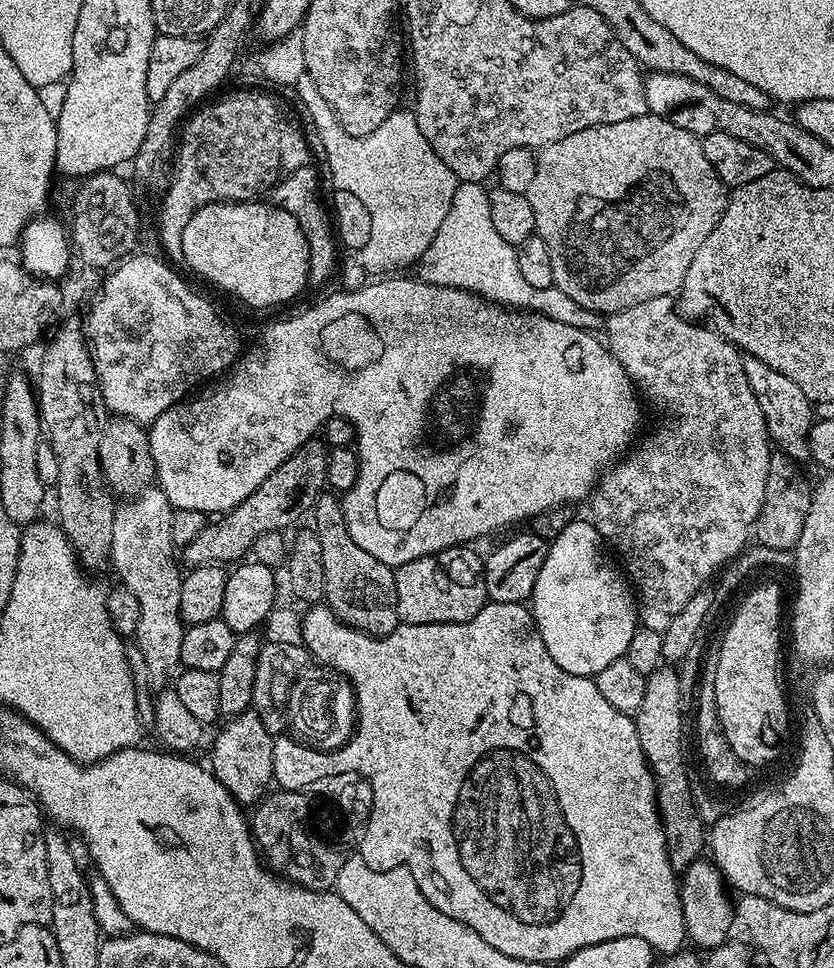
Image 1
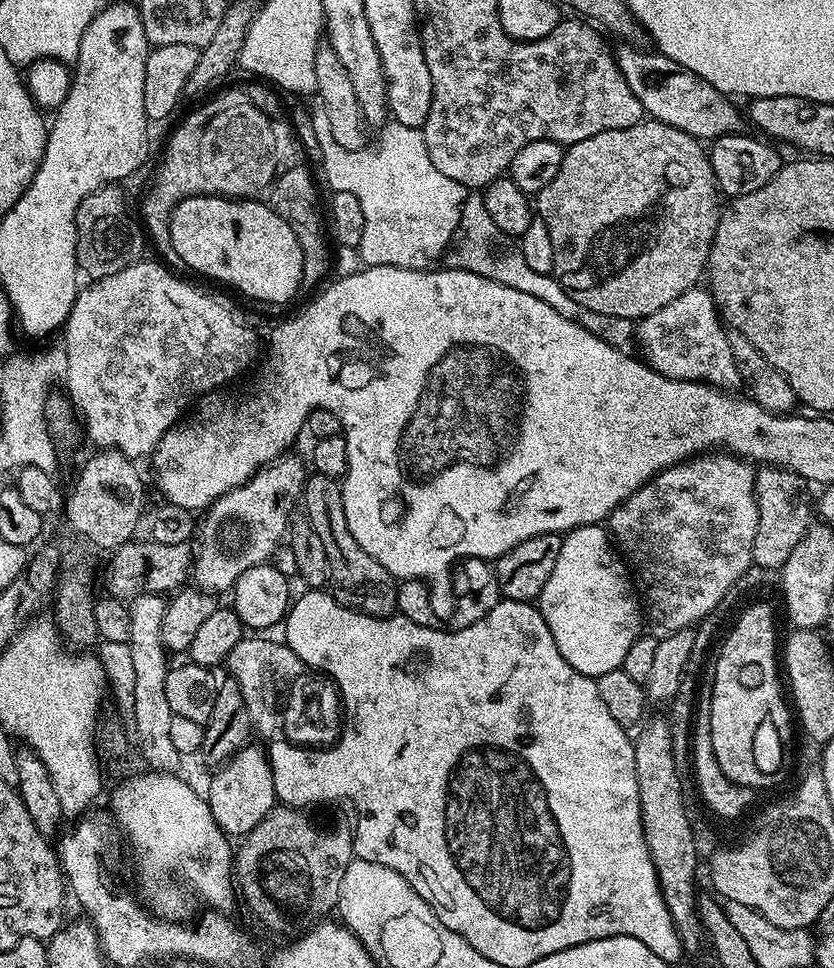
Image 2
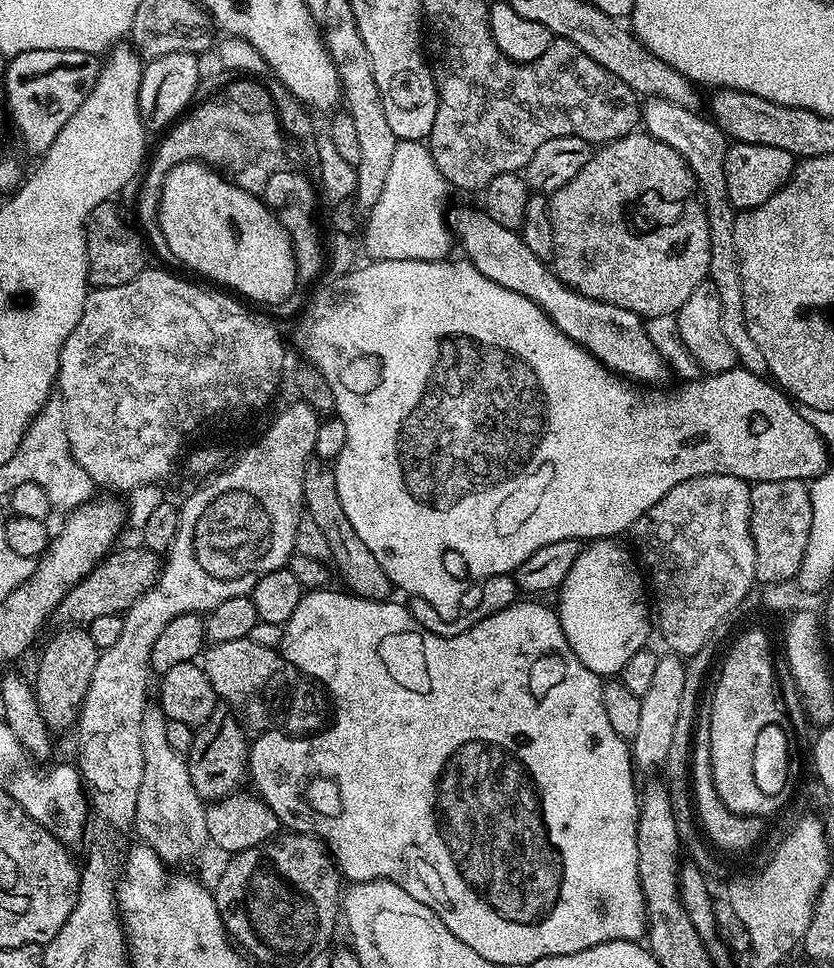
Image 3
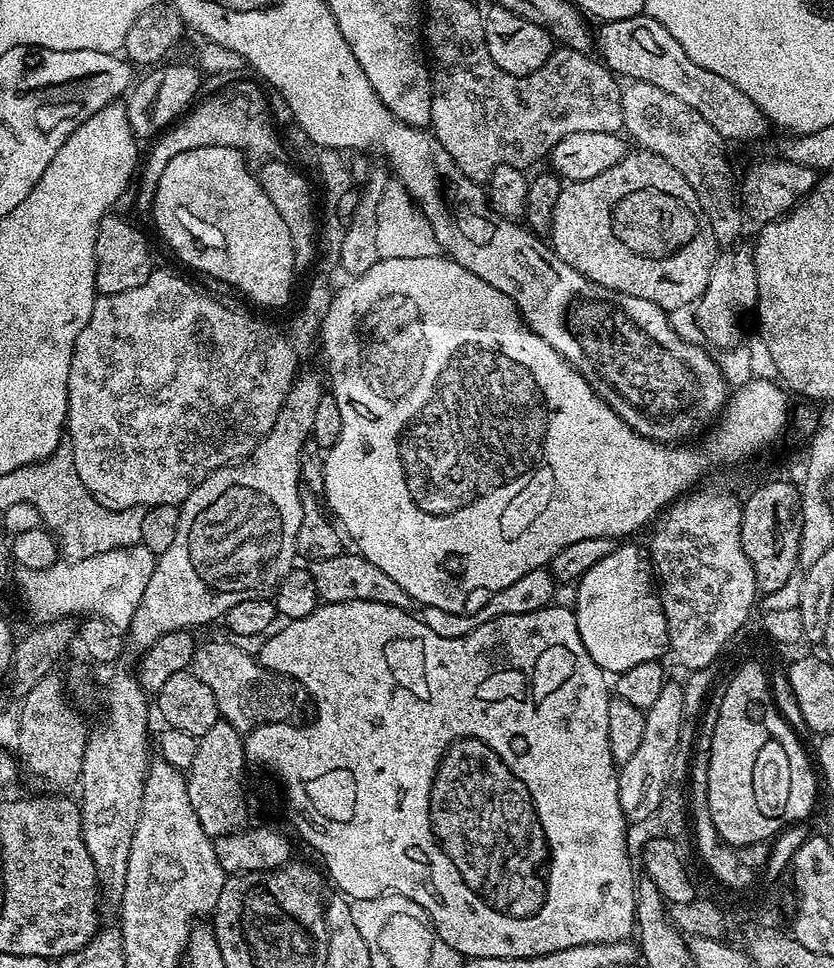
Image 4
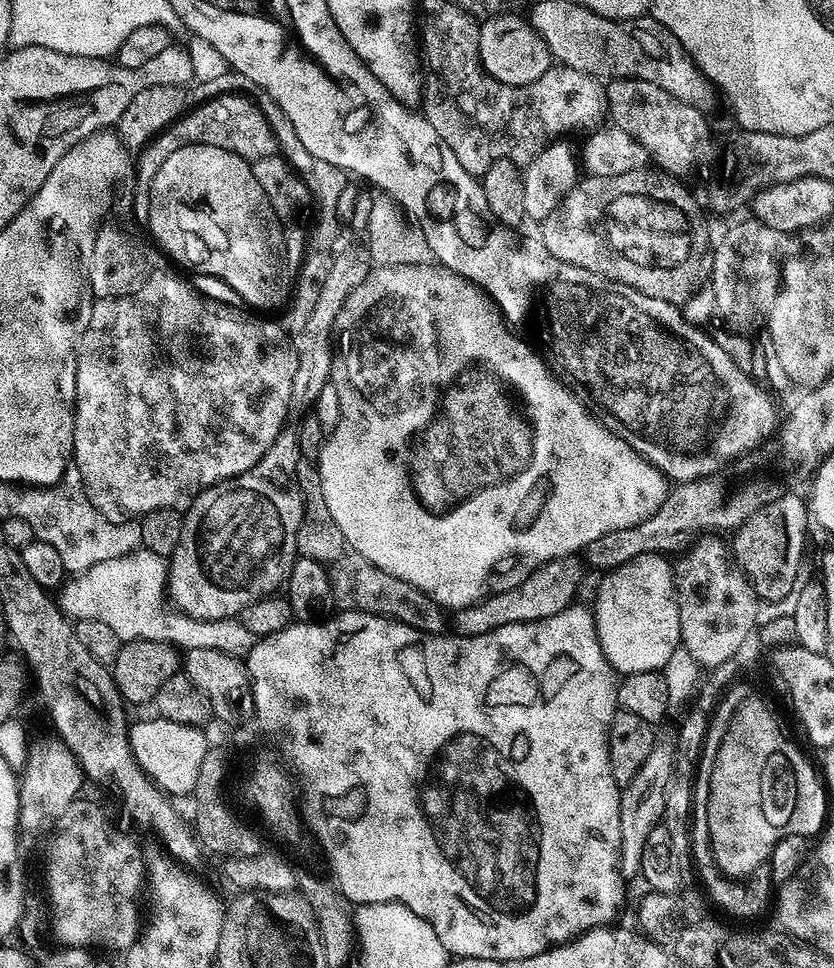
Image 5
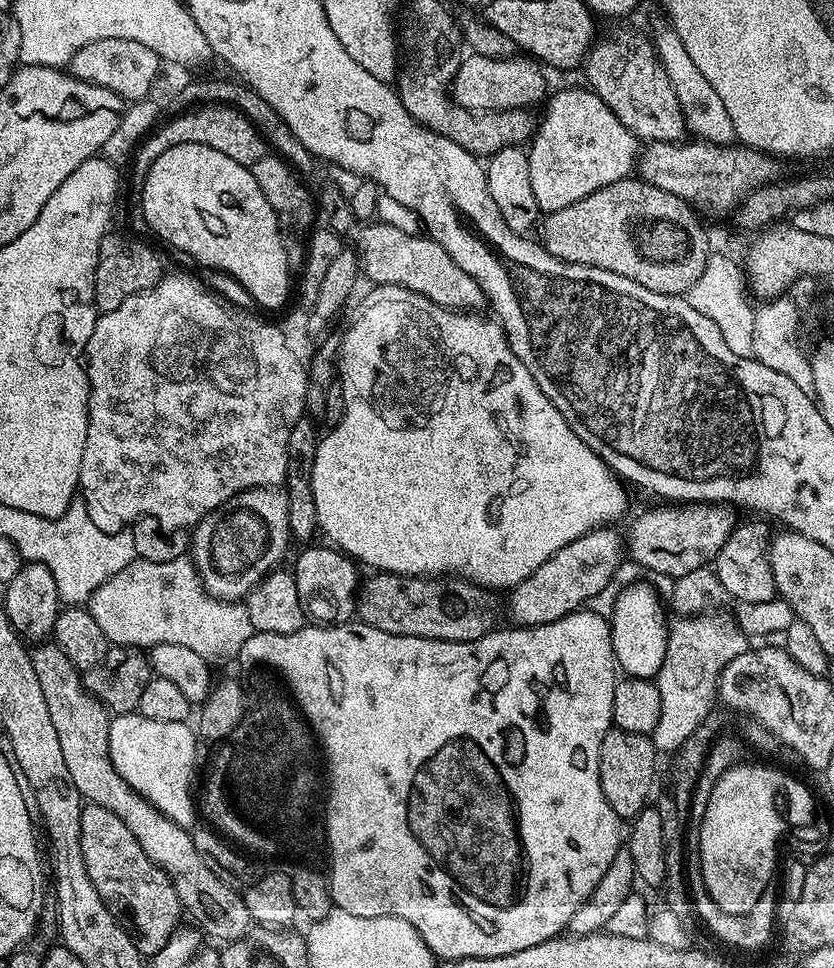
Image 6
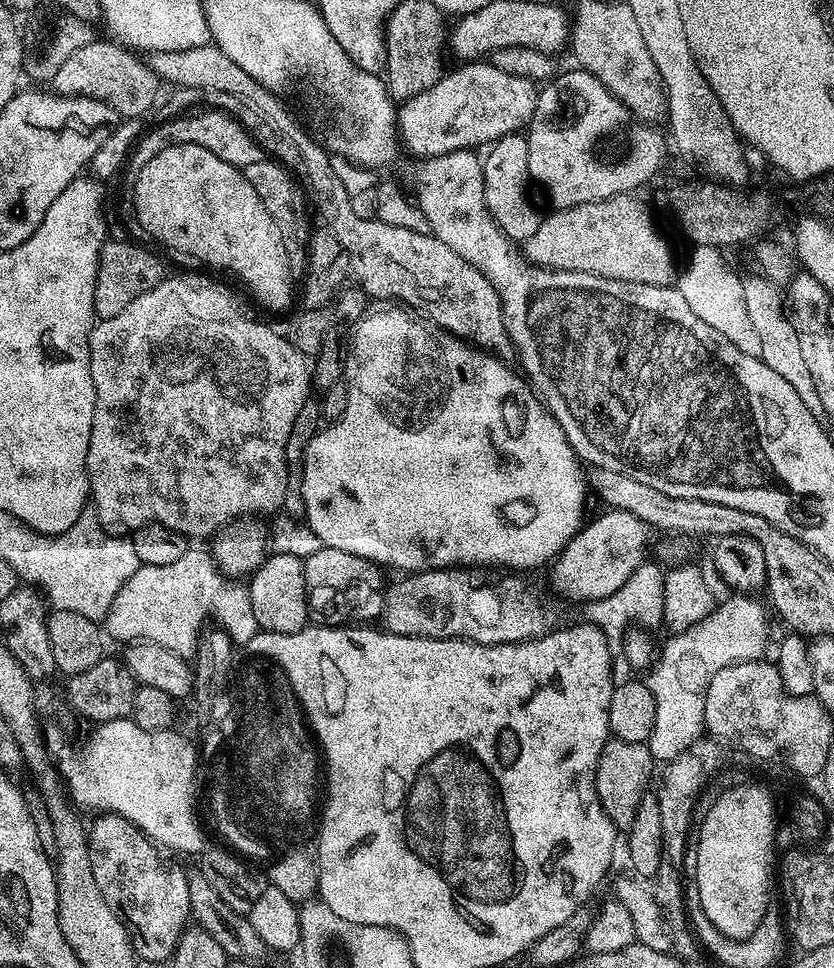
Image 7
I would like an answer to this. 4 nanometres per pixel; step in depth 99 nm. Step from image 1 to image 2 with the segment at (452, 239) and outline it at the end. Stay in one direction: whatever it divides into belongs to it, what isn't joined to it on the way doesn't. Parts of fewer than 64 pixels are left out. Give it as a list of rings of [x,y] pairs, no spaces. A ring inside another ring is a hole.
[[[465,195],[462,214],[460,215],[460,225],[456,228],[454,237],[454,252],[456,248],[455,267],[464,268],[468,272],[473,272],[479,276],[502,282],[511,288],[522,290],[522,294],[530,294],[533,298],[546,302],[546,306],[554,306],[554,310],[558,310],[558,314],[562,314],[571,320],[579,320],[583,328],[590,330],[598,338],[602,338],[607,344],[614,346],[620,352],[631,353],[633,351],[633,321],[626,318],[614,318],[606,314],[598,314],[594,310],[581,308],[578,302],[574,302],[574,298],[570,298],[570,294],[556,280],[555,275],[547,276],[546,274],[538,274],[538,270],[530,270],[530,266],[526,266],[526,262],[519,250],[504,252],[501,256],[496,256],[496,252],[492,247],[495,246],[496,239],[500,235],[498,226],[494,226],[490,213],[486,211],[486,202],[483,195]]]

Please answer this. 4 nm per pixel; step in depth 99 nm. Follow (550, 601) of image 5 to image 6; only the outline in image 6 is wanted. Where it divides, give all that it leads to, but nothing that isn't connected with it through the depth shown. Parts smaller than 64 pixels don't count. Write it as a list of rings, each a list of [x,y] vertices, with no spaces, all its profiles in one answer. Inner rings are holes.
[[[601,526],[594,528],[582,538],[562,546],[558,554],[546,558],[530,578],[518,582],[507,593],[508,616],[513,625],[533,628],[539,624],[549,624],[566,614],[583,609],[588,598],[598,594],[608,584],[613,583],[613,576],[621,561],[626,556],[626,544],[615,532],[615,527]]]

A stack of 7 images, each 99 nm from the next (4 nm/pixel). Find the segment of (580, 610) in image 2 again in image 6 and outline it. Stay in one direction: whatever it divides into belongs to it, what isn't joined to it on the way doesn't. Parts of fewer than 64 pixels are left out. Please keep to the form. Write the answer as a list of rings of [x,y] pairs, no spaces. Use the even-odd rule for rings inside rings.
[[[644,582],[625,587],[618,595],[610,615],[612,626],[612,655],[624,676],[651,680],[658,676],[666,656],[669,621],[664,621],[664,605],[656,589]]]

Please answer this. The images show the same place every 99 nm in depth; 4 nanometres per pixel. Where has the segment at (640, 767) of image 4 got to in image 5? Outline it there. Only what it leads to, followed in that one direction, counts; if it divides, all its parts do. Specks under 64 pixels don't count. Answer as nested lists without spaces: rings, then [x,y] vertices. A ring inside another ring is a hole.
[[[661,739],[650,750],[650,758],[635,778],[623,787],[619,800],[619,872],[621,879],[637,879],[640,876],[643,847],[654,825],[661,823],[665,808],[665,790],[676,764],[676,746],[671,739]]]

